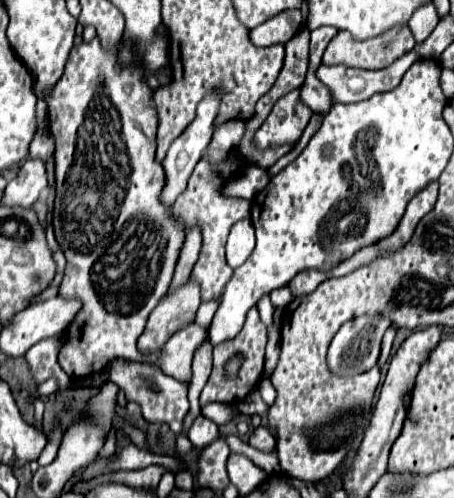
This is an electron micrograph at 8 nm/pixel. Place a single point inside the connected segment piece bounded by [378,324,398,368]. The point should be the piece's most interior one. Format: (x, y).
(390, 334)

